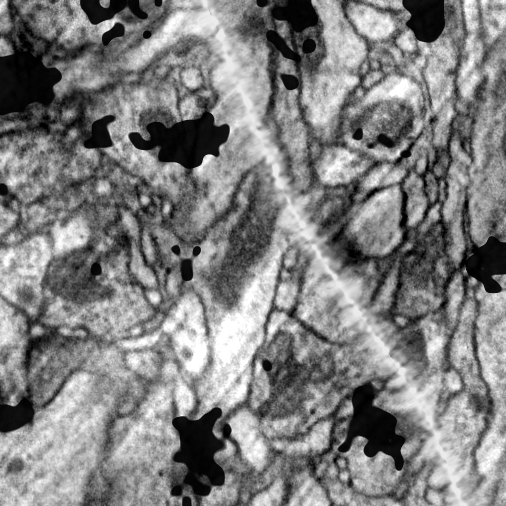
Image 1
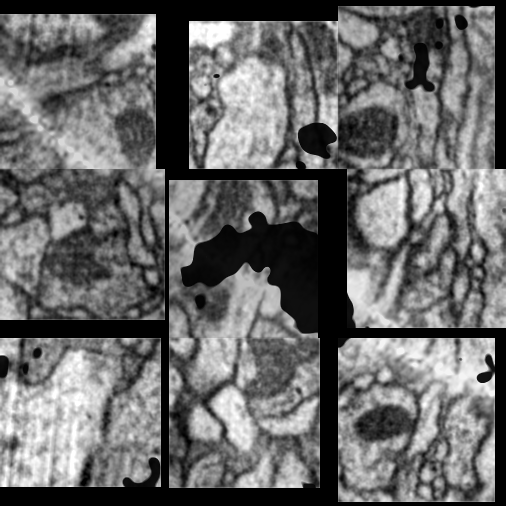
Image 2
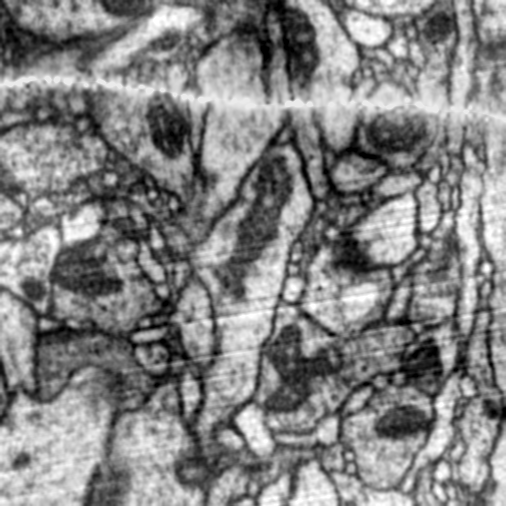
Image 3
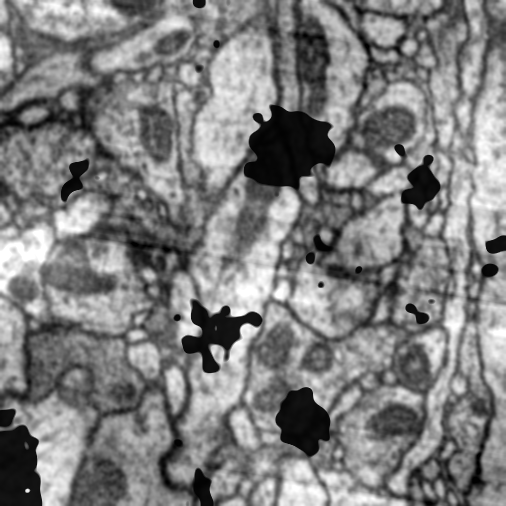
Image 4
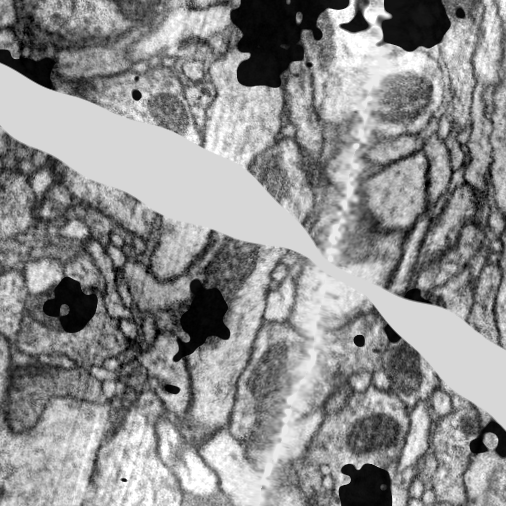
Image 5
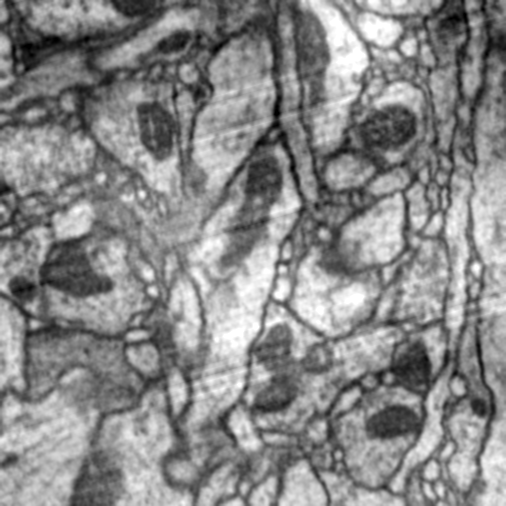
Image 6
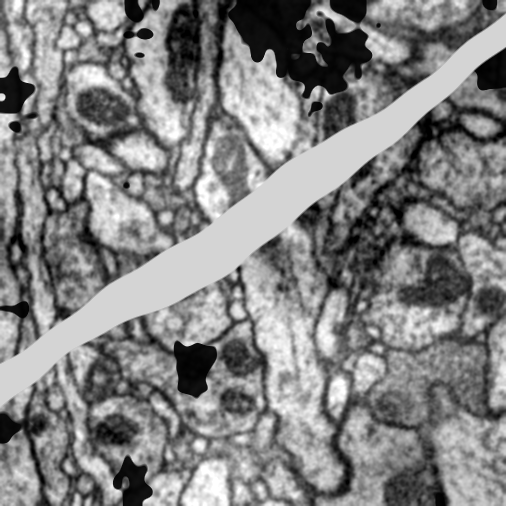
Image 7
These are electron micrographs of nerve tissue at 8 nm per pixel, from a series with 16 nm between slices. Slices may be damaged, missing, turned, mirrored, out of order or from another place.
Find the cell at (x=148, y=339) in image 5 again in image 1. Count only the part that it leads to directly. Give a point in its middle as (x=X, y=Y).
(x=174, y=282)

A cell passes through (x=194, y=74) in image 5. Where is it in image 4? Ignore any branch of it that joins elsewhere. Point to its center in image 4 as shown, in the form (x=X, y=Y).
(x=190, y=76)

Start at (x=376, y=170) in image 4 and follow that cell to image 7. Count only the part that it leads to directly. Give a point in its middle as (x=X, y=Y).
(x=140, y=153)

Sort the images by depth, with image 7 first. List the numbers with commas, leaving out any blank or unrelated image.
7, 4, 6, 3, 1, 2, 5

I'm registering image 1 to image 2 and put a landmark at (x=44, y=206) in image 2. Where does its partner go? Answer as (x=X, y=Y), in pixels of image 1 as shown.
(x=44, y=226)

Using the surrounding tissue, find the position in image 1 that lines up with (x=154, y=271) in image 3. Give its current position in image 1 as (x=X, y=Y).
(x=146, y=278)

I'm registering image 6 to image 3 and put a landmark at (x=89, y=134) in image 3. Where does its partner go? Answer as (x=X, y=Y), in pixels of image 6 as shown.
(x=78, y=134)

